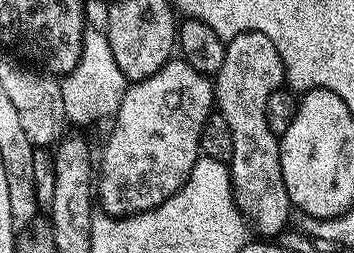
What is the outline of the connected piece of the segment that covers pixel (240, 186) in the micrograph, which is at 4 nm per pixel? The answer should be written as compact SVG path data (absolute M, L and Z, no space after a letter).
M246 31L226 40L226 44L225 65L213 76L213 86L218 114L225 117L233 133L233 157L229 164L231 188L247 223L263 234L260 236L275 237L293 215L285 177L281 177L279 139L269 129L269 121L265 121L265 101L269 93L280 90L285 83L283 59L265 33Z

